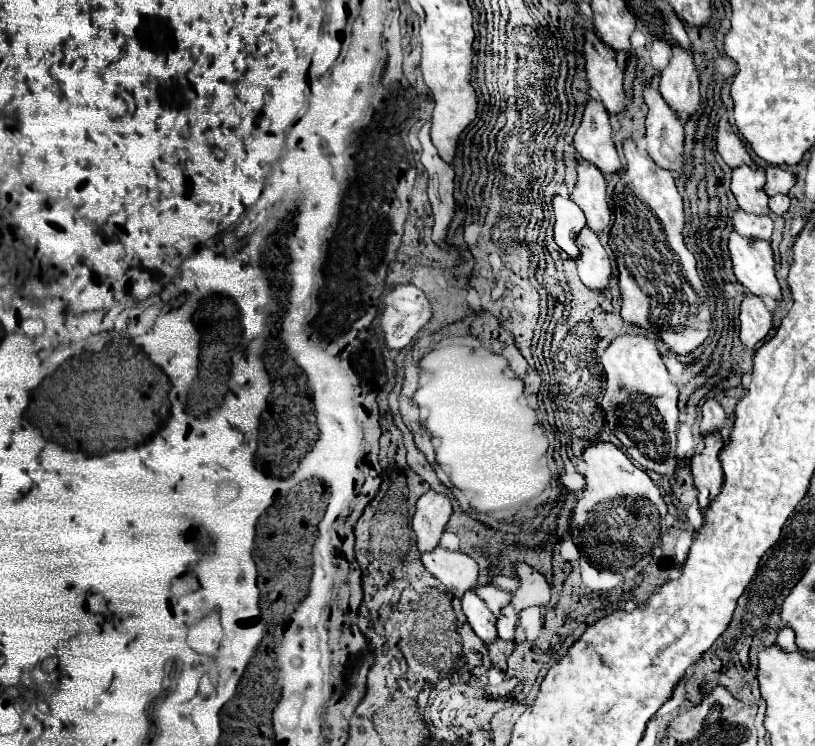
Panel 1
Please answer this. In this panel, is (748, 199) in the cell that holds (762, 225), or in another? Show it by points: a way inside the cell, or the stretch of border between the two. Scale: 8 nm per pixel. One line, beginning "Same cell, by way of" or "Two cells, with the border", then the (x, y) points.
Two cells, with the border (739, 208), (744, 210), (744, 212), (747, 212), (748, 214), (770, 215)

